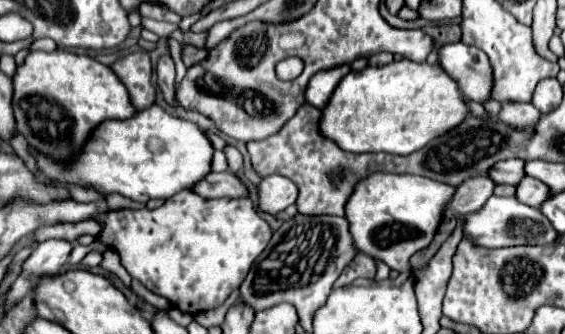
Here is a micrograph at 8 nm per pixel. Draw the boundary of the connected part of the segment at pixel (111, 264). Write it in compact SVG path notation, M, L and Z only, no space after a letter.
M105 250L105 252L103 252L101 268L105 268L105 270L117 274L117 276L121 278L121 282L123 282L127 288L131 288L131 276L129 276L127 270L123 268L123 264L121 264L121 260L119 260L119 254L117 254L115 250Z

